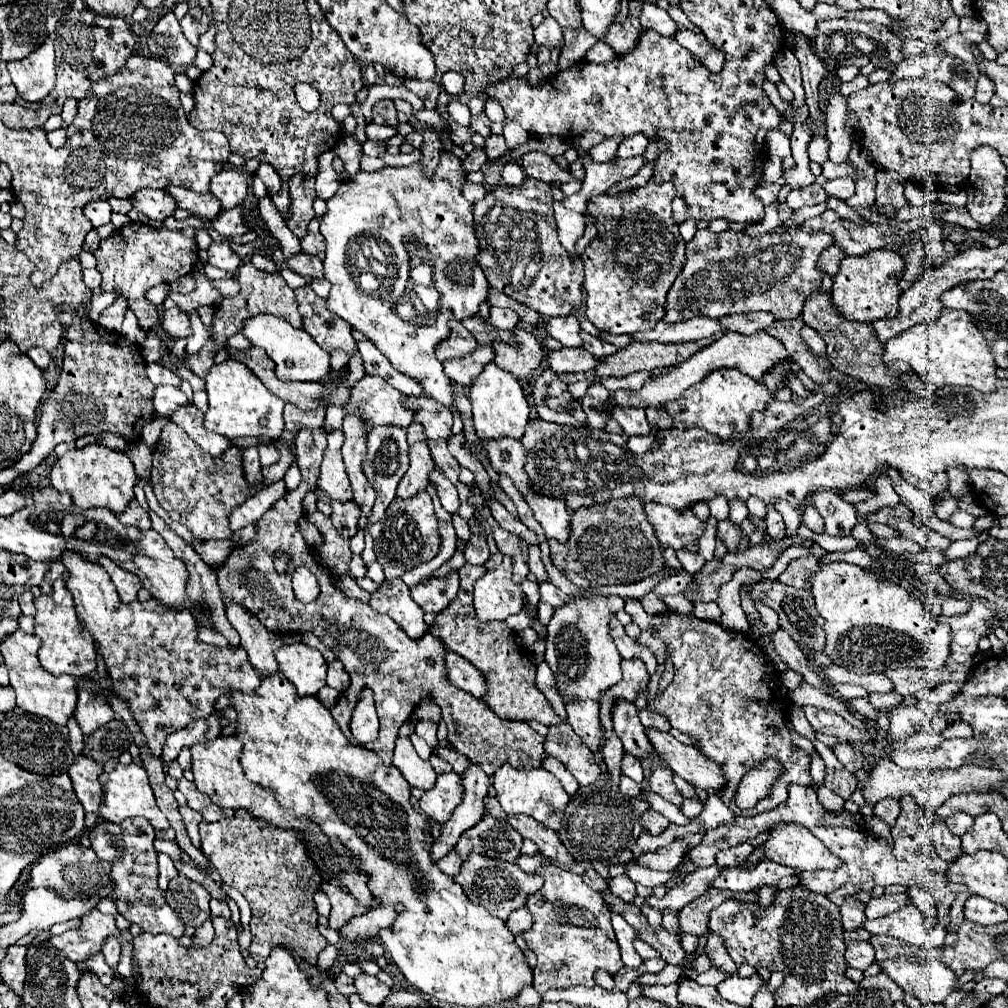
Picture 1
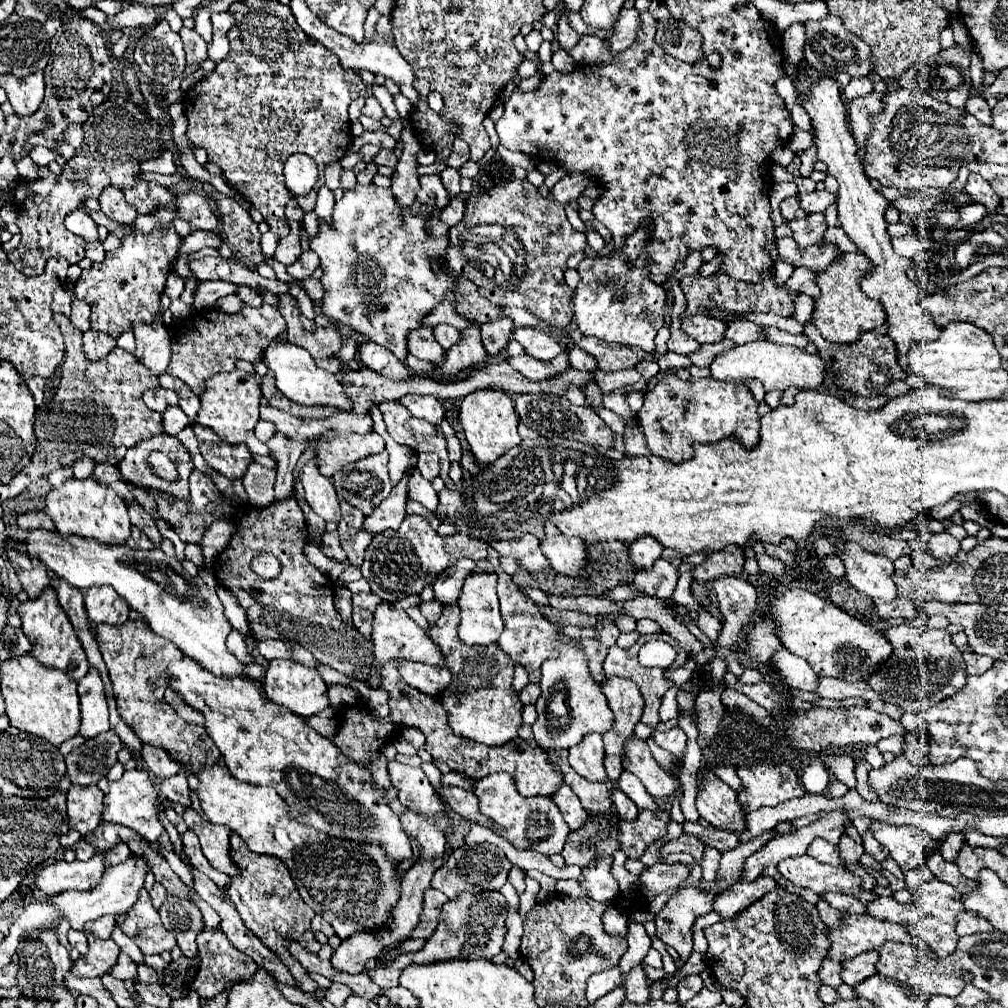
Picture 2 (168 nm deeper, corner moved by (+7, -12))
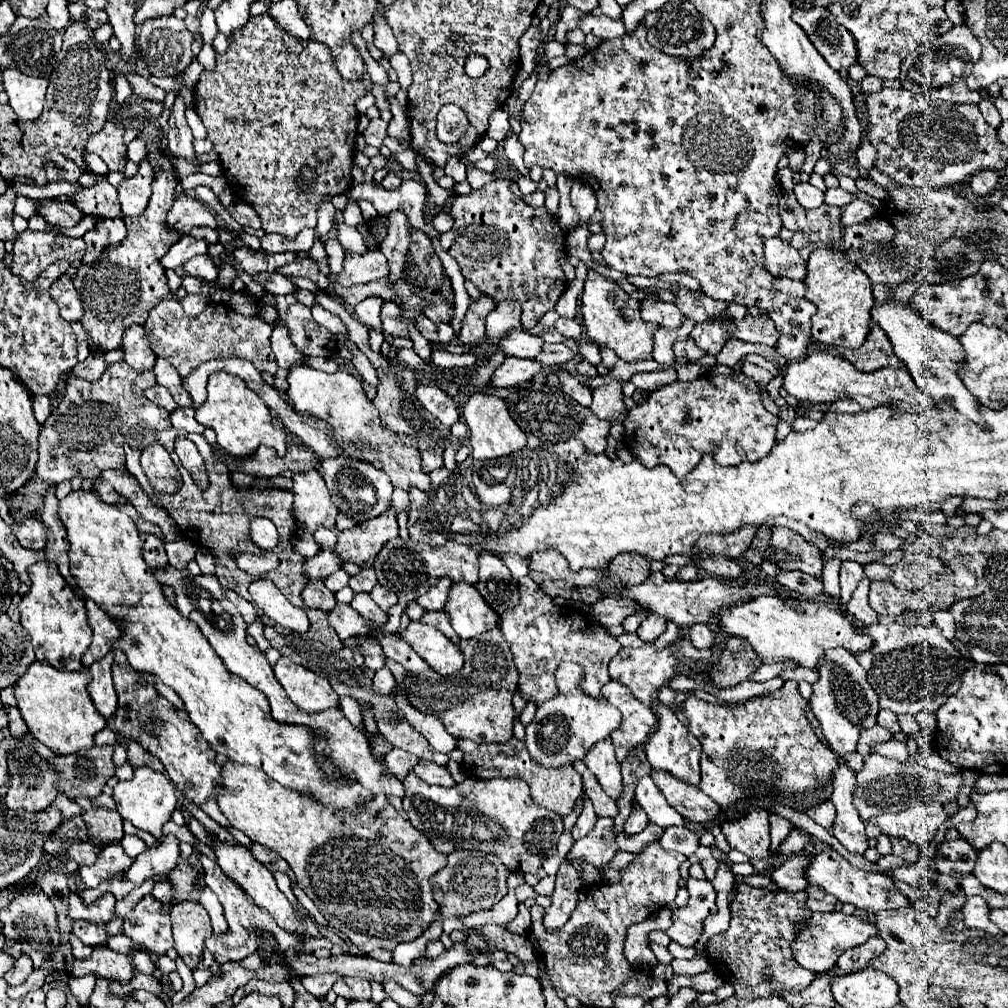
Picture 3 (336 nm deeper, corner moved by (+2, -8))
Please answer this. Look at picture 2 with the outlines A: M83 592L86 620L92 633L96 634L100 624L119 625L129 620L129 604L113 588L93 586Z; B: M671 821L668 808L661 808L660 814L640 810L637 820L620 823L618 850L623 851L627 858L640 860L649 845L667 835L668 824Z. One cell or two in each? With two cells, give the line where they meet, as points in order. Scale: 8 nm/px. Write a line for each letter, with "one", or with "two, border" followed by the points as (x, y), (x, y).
A: one
B: one

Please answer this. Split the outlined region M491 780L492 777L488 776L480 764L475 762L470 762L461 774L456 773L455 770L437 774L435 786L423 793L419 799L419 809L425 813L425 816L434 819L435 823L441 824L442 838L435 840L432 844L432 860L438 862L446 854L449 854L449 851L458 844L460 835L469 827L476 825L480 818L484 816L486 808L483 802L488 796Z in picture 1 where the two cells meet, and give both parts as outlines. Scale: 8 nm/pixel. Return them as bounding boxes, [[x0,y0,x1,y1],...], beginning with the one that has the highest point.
[[431,762,492,862],[419,770,464,824]]

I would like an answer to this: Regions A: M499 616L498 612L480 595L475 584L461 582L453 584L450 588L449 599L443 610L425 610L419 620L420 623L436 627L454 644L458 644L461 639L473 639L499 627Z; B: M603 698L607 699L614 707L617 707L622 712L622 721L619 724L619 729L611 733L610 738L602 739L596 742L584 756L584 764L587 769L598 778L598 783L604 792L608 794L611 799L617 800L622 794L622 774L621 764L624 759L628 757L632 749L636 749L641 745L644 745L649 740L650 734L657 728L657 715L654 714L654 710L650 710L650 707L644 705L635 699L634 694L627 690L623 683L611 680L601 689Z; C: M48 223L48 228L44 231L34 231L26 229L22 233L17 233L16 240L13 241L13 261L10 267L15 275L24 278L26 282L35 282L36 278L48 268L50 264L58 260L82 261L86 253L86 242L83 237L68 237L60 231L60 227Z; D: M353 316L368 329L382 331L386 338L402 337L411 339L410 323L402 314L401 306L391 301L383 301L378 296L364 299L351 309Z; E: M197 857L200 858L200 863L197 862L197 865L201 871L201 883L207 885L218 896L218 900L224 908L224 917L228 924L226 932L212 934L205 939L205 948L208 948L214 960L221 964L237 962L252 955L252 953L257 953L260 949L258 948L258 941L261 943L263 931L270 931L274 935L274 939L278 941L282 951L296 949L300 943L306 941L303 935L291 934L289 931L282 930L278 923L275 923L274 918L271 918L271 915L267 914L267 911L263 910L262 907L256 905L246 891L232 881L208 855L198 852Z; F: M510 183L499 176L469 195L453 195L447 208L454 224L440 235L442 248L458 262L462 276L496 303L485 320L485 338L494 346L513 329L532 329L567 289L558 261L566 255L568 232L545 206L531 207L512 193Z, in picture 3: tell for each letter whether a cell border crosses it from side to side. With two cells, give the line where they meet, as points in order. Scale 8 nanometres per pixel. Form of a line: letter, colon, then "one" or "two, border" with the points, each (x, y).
A: two, border (443, 610), (449, 617), (453, 631), (460, 639)
B: two, border (610, 737), (615, 759), (620, 764)
C: one
D: two, border (384, 301), (379, 315), (381, 330)
E: one
F: two, border (496, 304), (506, 299), (512, 299), (520, 307), (521, 327)

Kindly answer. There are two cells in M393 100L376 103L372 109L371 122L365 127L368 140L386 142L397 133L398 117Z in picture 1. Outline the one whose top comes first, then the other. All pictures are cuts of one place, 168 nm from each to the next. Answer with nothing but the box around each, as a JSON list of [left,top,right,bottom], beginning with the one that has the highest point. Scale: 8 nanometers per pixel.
[[371,99,398,129],[365,122,397,142]]

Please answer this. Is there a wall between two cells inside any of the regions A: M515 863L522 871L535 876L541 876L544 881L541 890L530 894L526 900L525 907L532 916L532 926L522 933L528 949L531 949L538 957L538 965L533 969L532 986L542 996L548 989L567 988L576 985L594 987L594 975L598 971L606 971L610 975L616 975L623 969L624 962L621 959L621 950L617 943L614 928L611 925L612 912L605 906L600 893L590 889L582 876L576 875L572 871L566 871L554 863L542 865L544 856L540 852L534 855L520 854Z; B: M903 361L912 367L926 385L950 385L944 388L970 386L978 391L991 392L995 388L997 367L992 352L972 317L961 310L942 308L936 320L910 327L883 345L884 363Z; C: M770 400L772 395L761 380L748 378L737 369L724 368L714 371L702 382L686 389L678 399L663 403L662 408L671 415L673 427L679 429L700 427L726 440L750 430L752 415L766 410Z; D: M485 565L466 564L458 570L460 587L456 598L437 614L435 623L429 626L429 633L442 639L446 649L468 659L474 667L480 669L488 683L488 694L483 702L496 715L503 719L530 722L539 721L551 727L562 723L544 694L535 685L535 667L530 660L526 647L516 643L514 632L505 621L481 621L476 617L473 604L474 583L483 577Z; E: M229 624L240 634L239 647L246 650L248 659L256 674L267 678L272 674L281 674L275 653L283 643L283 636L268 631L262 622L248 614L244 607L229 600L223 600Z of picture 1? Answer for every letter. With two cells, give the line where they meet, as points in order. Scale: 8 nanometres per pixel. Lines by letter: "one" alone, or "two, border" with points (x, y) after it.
A: one
B: one
C: one
D: one
E: one

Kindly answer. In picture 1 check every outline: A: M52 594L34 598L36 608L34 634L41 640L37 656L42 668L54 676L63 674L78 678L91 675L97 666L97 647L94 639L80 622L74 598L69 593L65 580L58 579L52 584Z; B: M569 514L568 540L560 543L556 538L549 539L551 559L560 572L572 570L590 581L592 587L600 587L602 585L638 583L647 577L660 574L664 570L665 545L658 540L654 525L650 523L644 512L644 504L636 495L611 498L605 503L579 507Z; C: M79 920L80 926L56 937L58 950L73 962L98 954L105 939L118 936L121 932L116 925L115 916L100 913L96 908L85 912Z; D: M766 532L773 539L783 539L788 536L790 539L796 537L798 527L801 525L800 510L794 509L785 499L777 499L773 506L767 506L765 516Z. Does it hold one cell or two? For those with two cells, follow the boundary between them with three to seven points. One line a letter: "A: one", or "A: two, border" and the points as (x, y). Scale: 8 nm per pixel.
A: one
B: one
C: one
D: two, border (772, 508), (775, 508), (781, 516), (787, 529), (787, 535)

